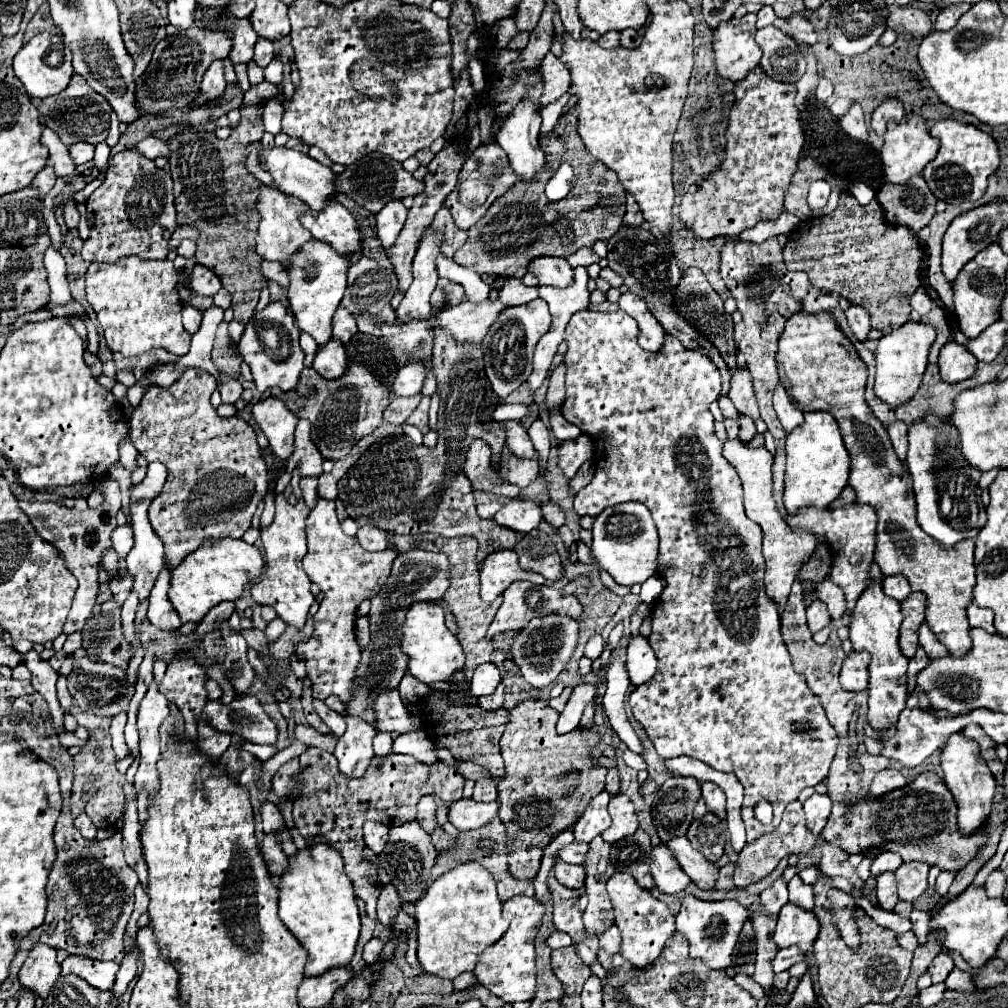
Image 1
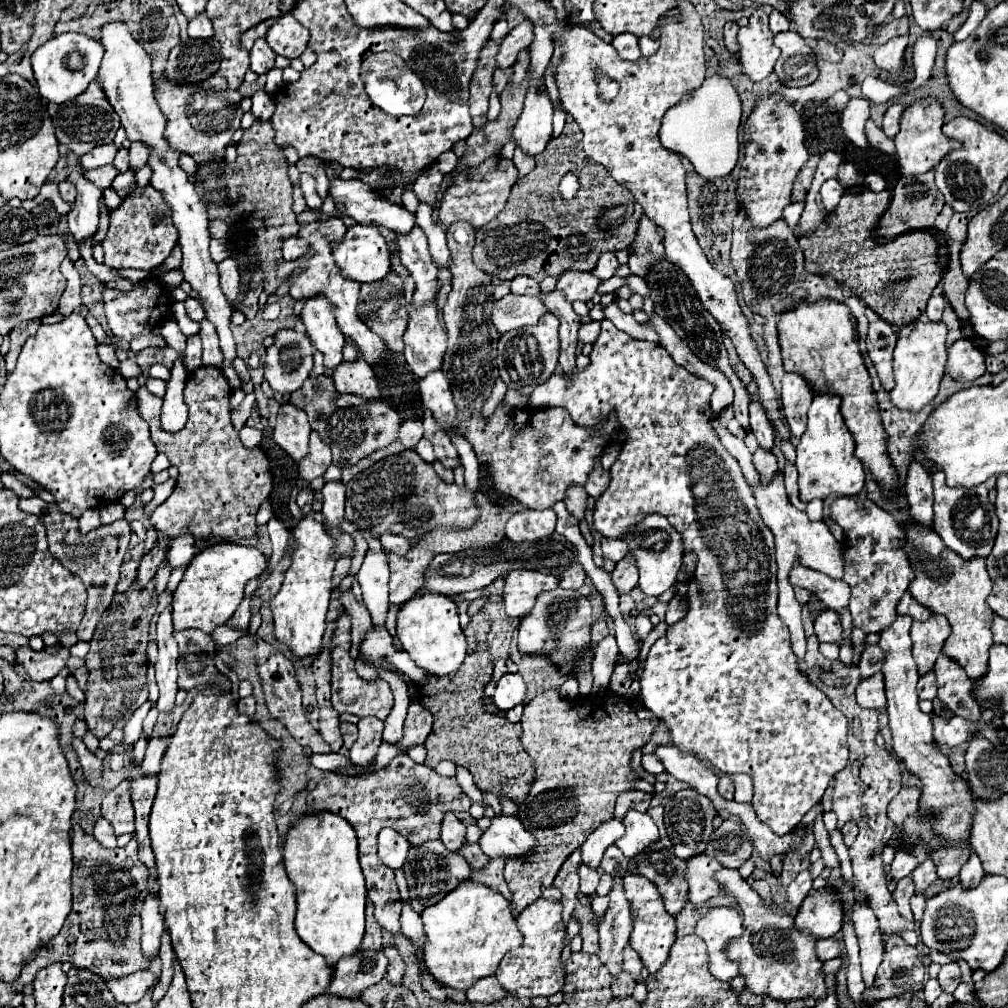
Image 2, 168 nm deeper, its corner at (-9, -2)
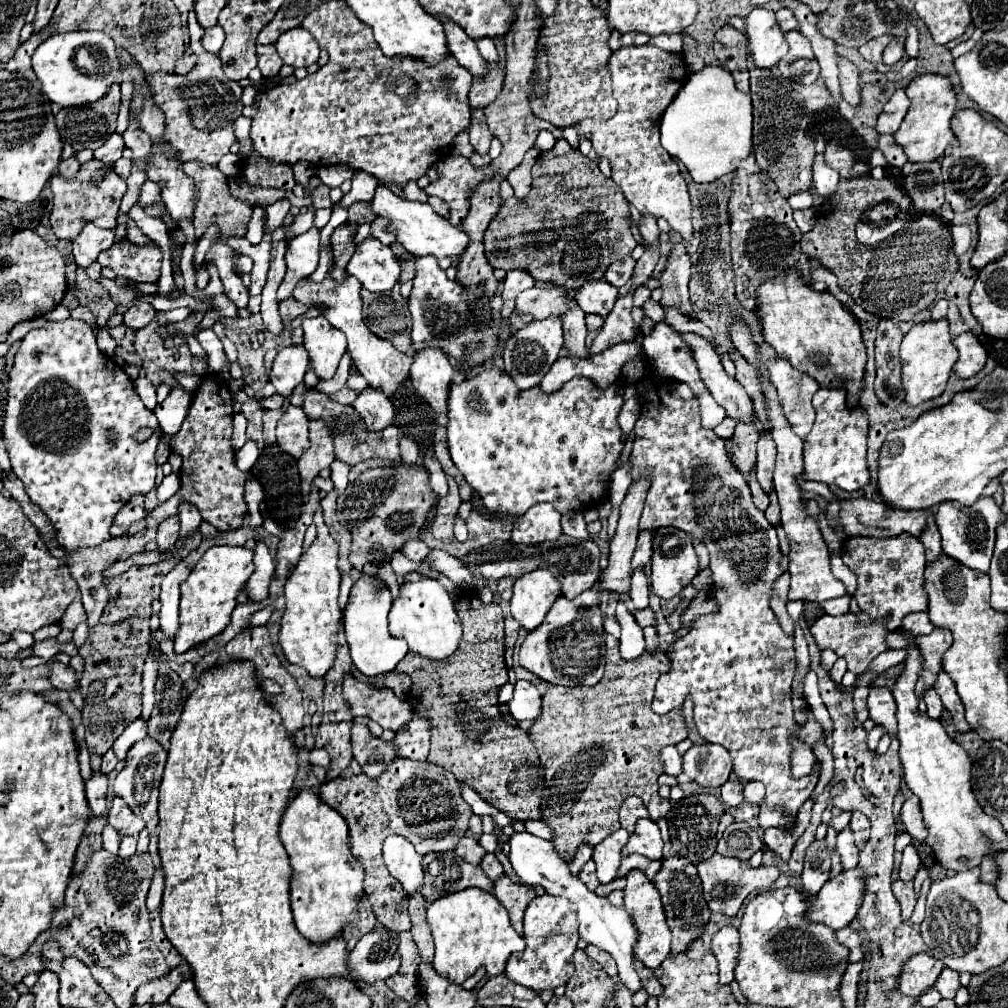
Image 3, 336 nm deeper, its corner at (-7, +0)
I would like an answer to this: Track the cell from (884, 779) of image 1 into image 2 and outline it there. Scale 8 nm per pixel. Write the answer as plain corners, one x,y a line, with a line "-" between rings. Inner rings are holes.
910,785
902,787
902,791
898,791
898,795
890,801
890,807
888,807
890,821
902,827
904,817
912,815
918,809
918,799
920,799
920,789
910,787

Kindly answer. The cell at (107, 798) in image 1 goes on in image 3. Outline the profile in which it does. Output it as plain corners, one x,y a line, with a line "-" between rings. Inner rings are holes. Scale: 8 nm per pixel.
112,797
110,811
108,811
108,823
120,833
120,835
138,835
146,825
140,817
132,813
132,809
124,803
120,797

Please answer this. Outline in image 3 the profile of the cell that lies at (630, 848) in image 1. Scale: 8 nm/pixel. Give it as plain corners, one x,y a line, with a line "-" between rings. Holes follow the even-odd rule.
678,855
662,859
662,869
654,877
654,885
658,887
658,891
662,895
666,921
668,921
668,927
670,927
672,937
674,937
672,939
672,955
686,953
688,945
694,943
698,937
702,937
704,927
710,921
710,909
704,901
702,883
700,883
700,877
696,873
696,867
686,857
678,857

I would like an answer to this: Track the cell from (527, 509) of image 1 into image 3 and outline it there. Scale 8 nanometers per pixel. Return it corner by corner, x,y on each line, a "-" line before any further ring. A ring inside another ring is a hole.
538,503
528,509
528,513
516,519
512,541
516,545
538,545
544,541
552,541
562,533
560,517
562,515
552,505

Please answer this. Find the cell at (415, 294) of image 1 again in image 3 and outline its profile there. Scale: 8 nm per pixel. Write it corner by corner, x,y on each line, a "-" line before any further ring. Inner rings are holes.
424,349
414,355
414,363
410,369
410,379
418,395
432,407
434,411
434,423
440,427
446,427
448,423
448,391
454,383
454,367
450,365
448,357
440,353
440,349

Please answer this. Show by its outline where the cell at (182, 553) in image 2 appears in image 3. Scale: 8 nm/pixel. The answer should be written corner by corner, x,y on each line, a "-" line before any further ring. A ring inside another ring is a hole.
186,501
180,503
178,517
180,517
180,537
188,537
202,523
202,517
200,517
198,509
192,503
186,503

